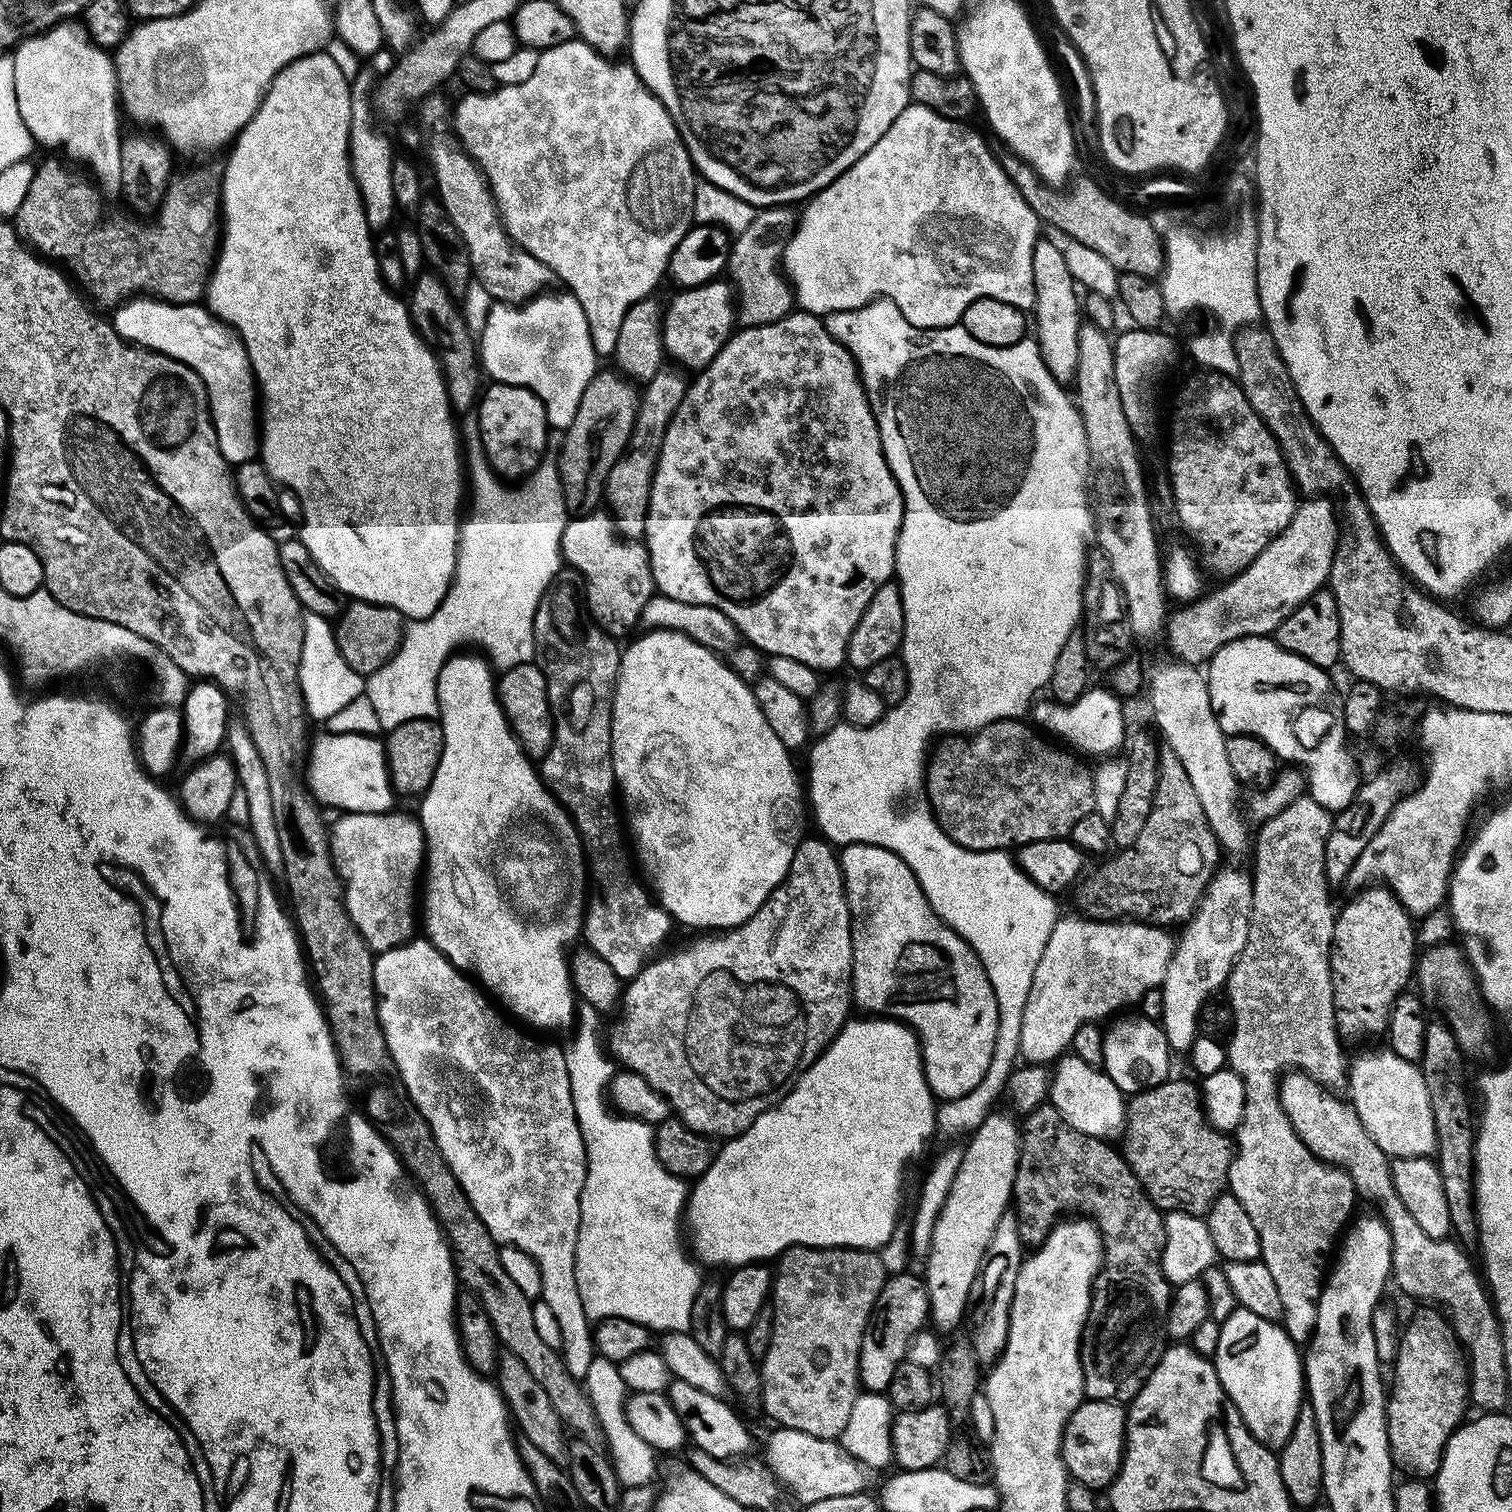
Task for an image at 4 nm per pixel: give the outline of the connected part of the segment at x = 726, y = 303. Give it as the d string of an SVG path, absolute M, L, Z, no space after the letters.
M717 278L696 288L677 291L672 301L667 301L660 325L664 350L677 365L685 369L699 370L708 365L722 350L734 331L734 289L731 283Z

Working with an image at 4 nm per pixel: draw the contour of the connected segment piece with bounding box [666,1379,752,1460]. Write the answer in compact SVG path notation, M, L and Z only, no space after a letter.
M673 1379L666 1389L666 1395L672 1401L674 1410L682 1418L687 1439L695 1447L706 1450L706 1454L714 1454L714 1458L735 1460L749 1455L752 1448L752 1436L744 1425L744 1420L727 1404L727 1399L706 1394L706 1390L698 1390L698 1386L690 1386L690 1382Z

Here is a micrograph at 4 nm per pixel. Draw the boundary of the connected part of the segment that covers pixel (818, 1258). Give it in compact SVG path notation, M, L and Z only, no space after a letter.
M798 1247L780 1253L774 1264L770 1297L770 1350L766 1350L764 1359L759 1361L762 1378L760 1400L773 1425L802 1430L802 1434L810 1434L819 1440L836 1440L842 1430L846 1430L850 1410L861 1391L858 1358L862 1338L885 1279L884 1264L879 1255L866 1248Z

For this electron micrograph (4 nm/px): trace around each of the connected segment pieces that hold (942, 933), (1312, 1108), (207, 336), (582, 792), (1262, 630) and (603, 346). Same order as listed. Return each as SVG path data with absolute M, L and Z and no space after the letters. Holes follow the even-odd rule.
M846 844L843 845L839 858L844 875L844 889L848 895L848 909L852 915L852 998L855 1007L864 1011L861 1013L871 1014L876 1018L891 1018L907 1024L920 1037L920 1057L924 1060L926 1082L933 1097L945 1101L970 1094L970 1090L974 1090L974 1086L982 1082L986 1066L990 1066L990 1054L994 1054L994 1038L998 1034L998 998L994 994L994 986L990 986L990 978L986 978L986 970L978 954L974 954L971 946L932 909L918 878L914 878L914 870L910 870L910 866L906 866L906 862L898 858L898 854L873 844Z
M1288 1070L1281 1075L1278 1081L1280 1090L1280 1105L1290 1118L1292 1129L1302 1138L1302 1142L1312 1151L1319 1160L1324 1160L1327 1164L1335 1164L1337 1168L1343 1168L1348 1177L1352 1180L1352 1185L1356 1187L1357 1197L1373 1200L1376 1203L1375 1211L1378 1213L1385 1226L1392 1235L1392 1274L1391 1279L1396 1280L1396 1284L1408 1296L1417 1296L1420 1302L1431 1302L1436 1306L1443 1306L1446 1315L1451 1323L1452 1329L1456 1332L1456 1338L1460 1341L1465 1353L1468 1365L1468 1395L1471 1403L1480 1407L1481 1413L1504 1412L1508 1404L1508 1376L1510 1370L1506 1366L1506 1350L1504 1349L1504 1335L1500 1329L1500 1320L1496 1317L1496 1309L1481 1277L1472 1269L1472 1264L1468 1261L1468 1256L1463 1247L1455 1239L1430 1238L1418 1222L1414 1222L1410 1210L1402 1206L1402 1198L1398 1198L1398 1190L1394 1190L1392 1181L1392 1166L1390 1157L1376 1145L1374 1138L1366 1134L1358 1114L1353 1110L1351 1103L1347 1099L1339 1100L1335 1091L1329 1090L1317 1080L1307 1076L1305 1072L1299 1070Z
M133 298L121 304L119 308L115 309L114 323L116 326L116 332L122 337L122 339L134 344L139 344L142 348L152 348L155 352L166 354L170 358L174 358L178 362L182 362L186 366L190 366L193 370L195 370L195 372L198 373L198 375L200 375L202 382L208 391L208 401L210 402L210 410L212 411L214 430L218 434L218 446L222 450L224 457L228 459L229 464L235 466L237 464L241 464L242 462L246 462L247 460L257 459L258 453L262 448L262 432L258 427L258 385L256 382L256 375L252 373L252 363L248 357L246 346L242 343L239 336L236 335L233 329L229 328L223 320L217 320L207 307L201 306L199 303L166 304L164 301L155 298Z
M575 570L567 574L568 580L557 579L552 587L544 591L544 597L538 602L538 610L534 614L536 656L546 678L554 726L552 745L543 760L539 761L538 771L541 780L568 809L576 823L580 841L584 843L586 868L591 883L597 888L596 897L593 900L591 897L586 904L583 943L592 948L594 954L598 954L622 981L627 982L634 979L644 965L649 963L653 955L651 952L667 938L668 931L674 928L674 921L668 911L654 899L653 893L636 881L634 856L629 845L628 848L624 845L626 832L618 811L618 789L612 765L612 697L616 690L616 676L620 672L622 648L616 645L619 643L613 636L598 627L592 613L588 611L583 576Z
M1304 498L1297 503L1294 518L1282 534L1267 546L1235 576L1225 579L1221 588L1185 603L1166 620L1168 648L1177 661L1204 666L1222 646L1251 636L1271 637L1310 598L1327 585L1330 566L1336 557L1342 535L1331 499Z
M574 38L562 46L546 48L540 52L538 66L534 66L534 74L526 78L526 82L517 84L506 84L497 87L496 91L490 93L468 92L465 100L460 104L460 113L455 113L454 128L462 141L463 147L469 156L480 165L488 177L488 186L492 190L492 196L496 199L496 209L500 211L500 221L508 231L508 236L518 246L522 246L538 262L542 262L552 272L557 281L565 284L565 289L570 290L576 301L582 306L586 314L586 322L590 326L592 335L592 345L597 357L611 357L618 346L618 330L622 327L622 318L626 318L626 310L634 306L640 300L649 299L656 288L656 283L660 279L665 279L668 271L668 259L670 254L674 254L674 246L682 242L682 238L694 224L694 194L698 183L698 173L692 167L692 159L684 145L684 139L680 136L680 131L674 126L664 128L643 128L640 124L635 124L632 120L624 120L631 114L632 108L628 104L653 104L657 103L656 95L645 86L635 68L631 63L615 64L615 59L601 56L594 51L589 44L583 40ZM612 104L616 107L616 116L620 121L616 128L624 132L616 140L616 148L620 151L620 156L612 156L612 132L608 128L576 128L576 112L588 112L592 120L599 116L608 116L612 112Z

